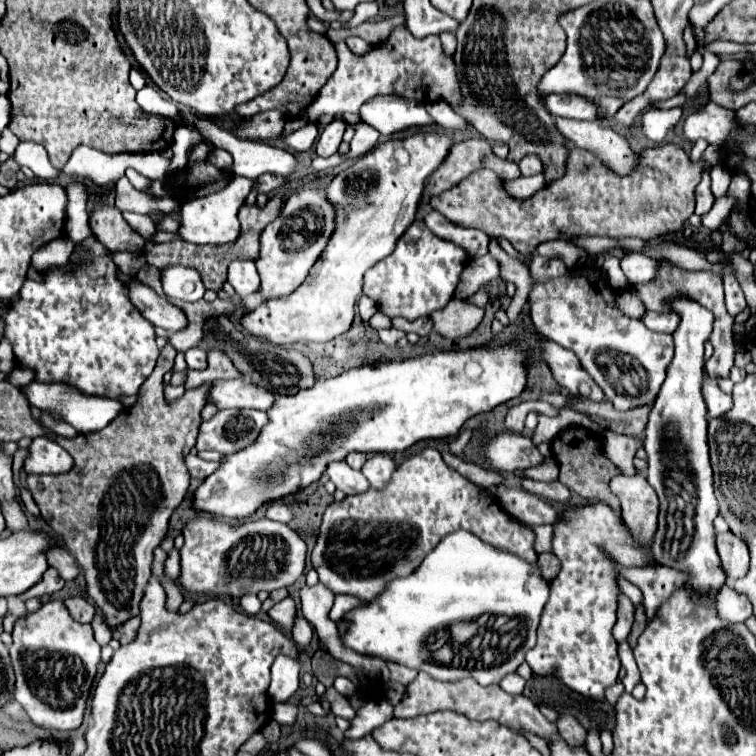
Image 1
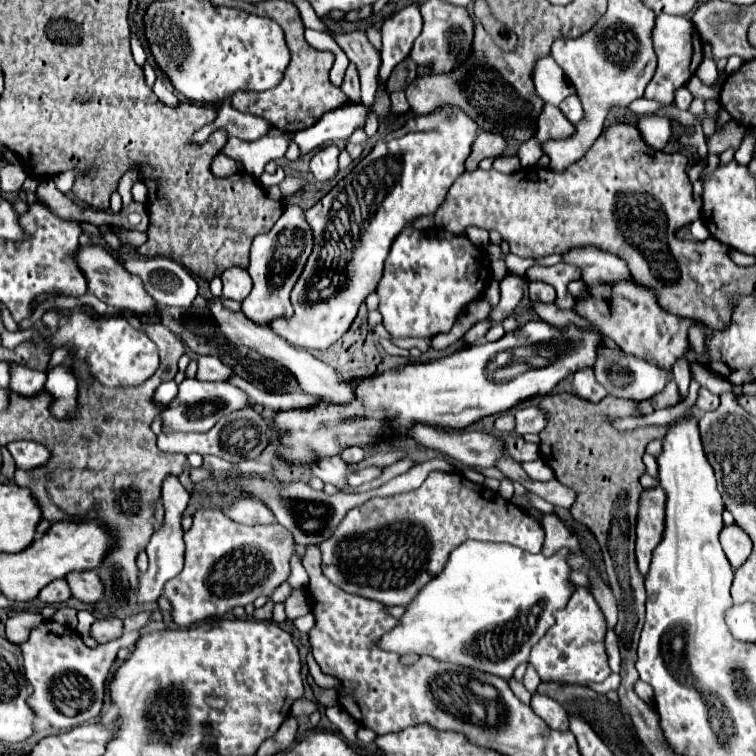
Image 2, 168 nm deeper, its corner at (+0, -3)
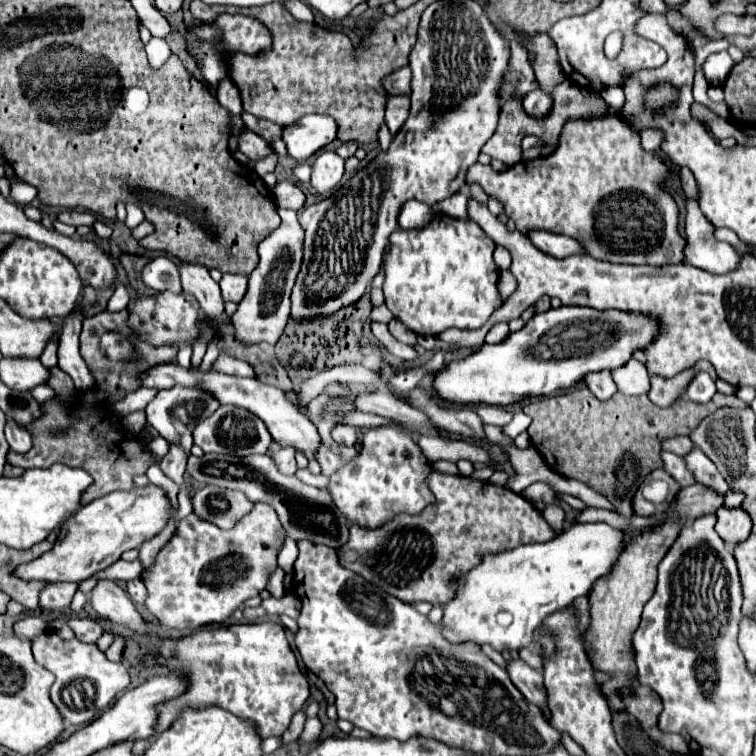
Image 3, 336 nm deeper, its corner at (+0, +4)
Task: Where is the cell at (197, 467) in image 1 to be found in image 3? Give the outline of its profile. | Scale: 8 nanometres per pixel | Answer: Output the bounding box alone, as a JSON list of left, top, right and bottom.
[268,445,296,475]

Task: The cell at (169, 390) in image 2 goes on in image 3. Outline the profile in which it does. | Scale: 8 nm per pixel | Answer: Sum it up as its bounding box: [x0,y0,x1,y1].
[116,387,158,415]

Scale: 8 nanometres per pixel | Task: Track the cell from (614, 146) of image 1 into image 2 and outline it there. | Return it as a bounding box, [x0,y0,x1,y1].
[534,104,574,140]

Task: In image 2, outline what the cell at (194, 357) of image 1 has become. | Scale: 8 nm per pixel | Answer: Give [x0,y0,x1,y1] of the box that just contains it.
[196,356,234,382]

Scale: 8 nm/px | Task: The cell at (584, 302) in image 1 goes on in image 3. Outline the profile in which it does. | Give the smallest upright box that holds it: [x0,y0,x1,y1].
[612,359,650,395]

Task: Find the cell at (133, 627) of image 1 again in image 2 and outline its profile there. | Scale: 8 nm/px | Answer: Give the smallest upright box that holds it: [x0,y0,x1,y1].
[90,618,122,642]

